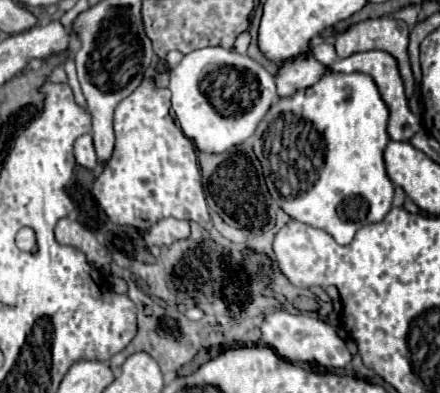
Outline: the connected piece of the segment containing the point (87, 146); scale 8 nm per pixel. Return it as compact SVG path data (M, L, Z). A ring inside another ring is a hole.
M81 135L77 141L75 141L75 147L73 147L73 153L75 153L75 161L87 169L97 169L99 161L97 161L97 155L95 155L95 149L93 149L93 139L91 135Z

